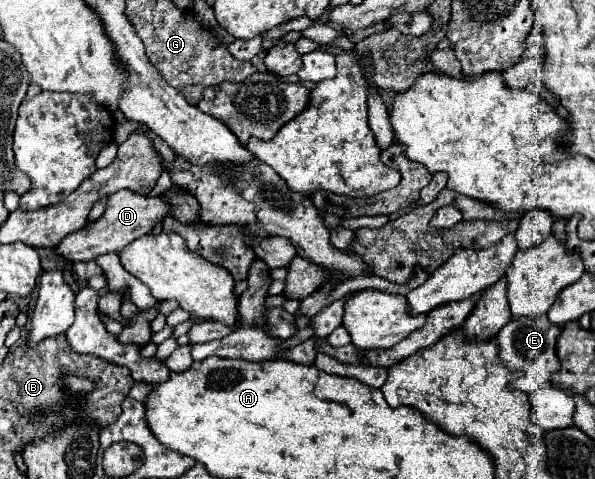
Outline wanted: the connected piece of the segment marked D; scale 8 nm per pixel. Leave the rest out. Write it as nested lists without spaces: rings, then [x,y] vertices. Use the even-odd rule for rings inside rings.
[[[118,192],[116,196],[108,198],[108,206],[98,220],[68,234],[54,248],[54,252],[56,252],[56,256],[62,256],[70,262],[80,262],[80,260],[88,262],[88,260],[94,260],[108,252],[120,252],[120,248],[124,248],[132,240],[152,232],[154,224],[162,222],[164,216],[168,216],[168,214],[170,214],[170,208],[168,208],[168,202],[164,202],[164,196],[148,198],[148,196],[132,196],[132,192]]]

